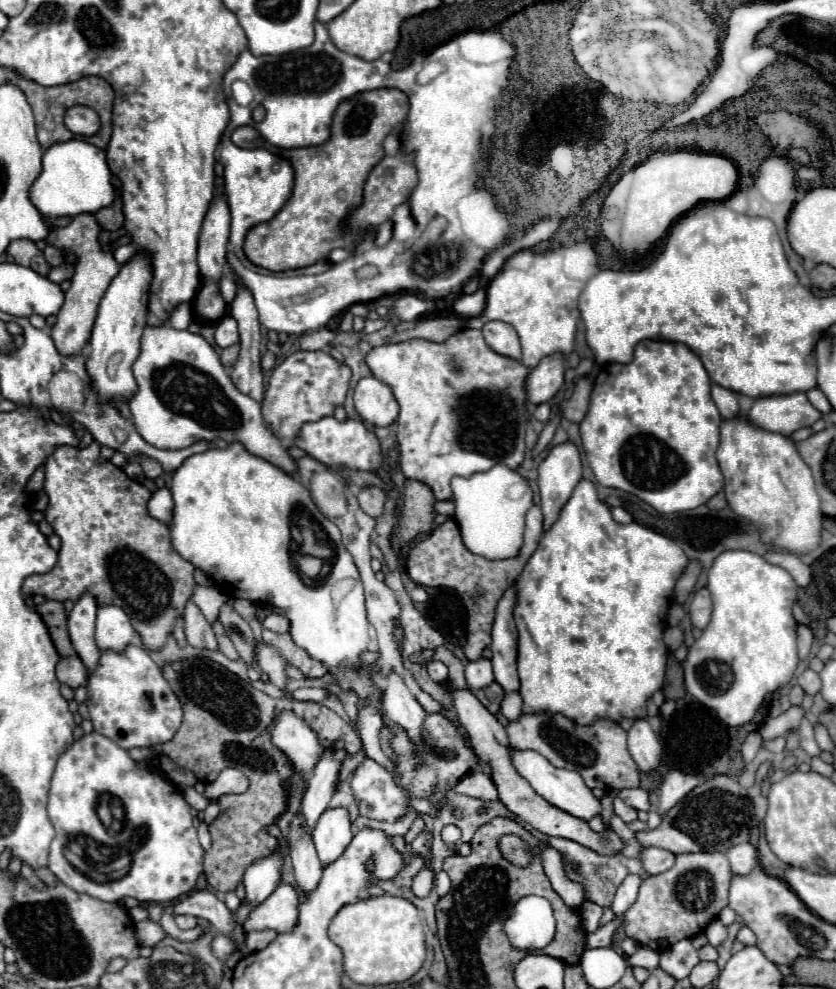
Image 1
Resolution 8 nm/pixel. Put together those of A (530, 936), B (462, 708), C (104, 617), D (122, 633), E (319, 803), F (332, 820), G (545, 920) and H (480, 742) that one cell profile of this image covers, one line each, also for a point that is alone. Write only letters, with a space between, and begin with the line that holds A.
A G
B H
C D
E
F

